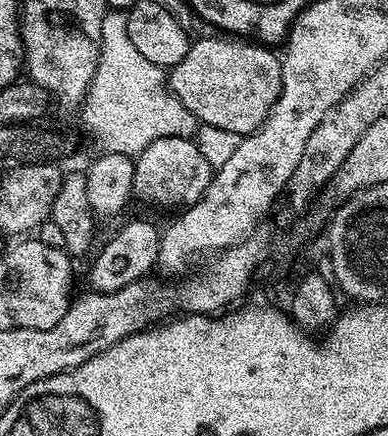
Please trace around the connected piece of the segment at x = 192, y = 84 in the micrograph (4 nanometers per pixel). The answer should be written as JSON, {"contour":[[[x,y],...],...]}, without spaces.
{"contour":[[[228,35],[193,40],[186,55],[167,74],[167,88],[195,115],[200,125],[222,127],[241,135],[252,133],[270,115],[280,94],[280,63],[271,48]]]}

